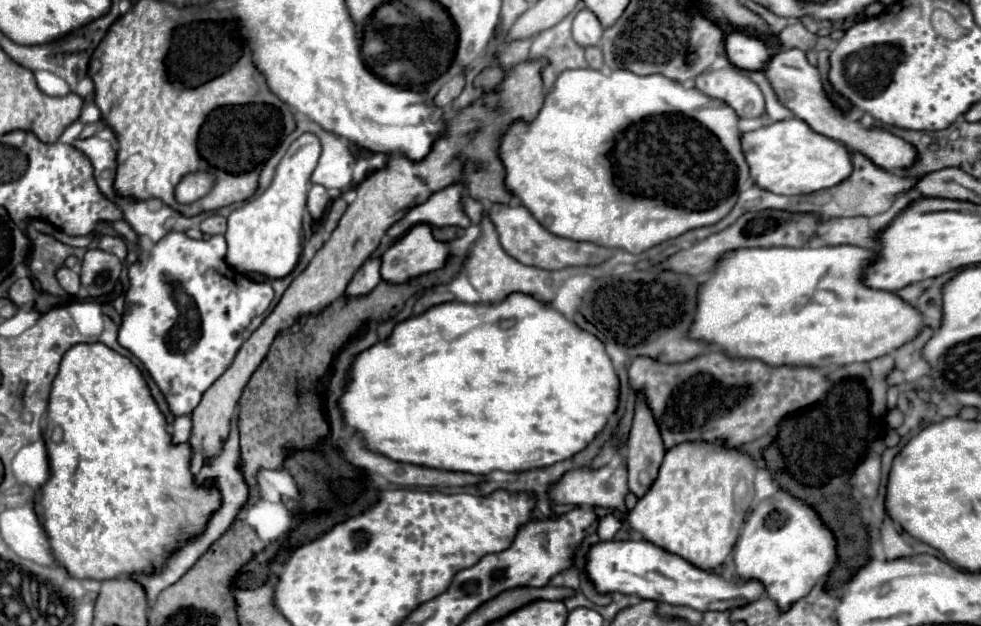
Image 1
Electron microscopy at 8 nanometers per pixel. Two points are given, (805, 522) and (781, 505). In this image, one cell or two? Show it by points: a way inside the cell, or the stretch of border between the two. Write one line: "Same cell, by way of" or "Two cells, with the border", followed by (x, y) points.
Same cell, by way of (793, 510)

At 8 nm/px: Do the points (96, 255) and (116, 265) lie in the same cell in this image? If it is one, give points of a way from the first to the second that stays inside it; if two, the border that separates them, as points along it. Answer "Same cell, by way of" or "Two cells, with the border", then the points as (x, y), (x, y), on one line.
Same cell, by way of (106, 263)

